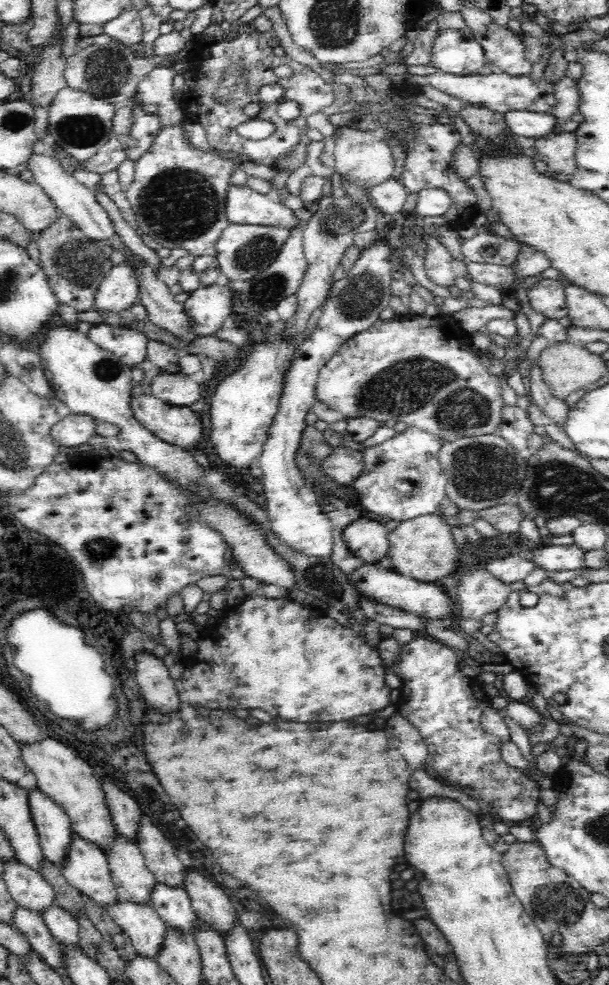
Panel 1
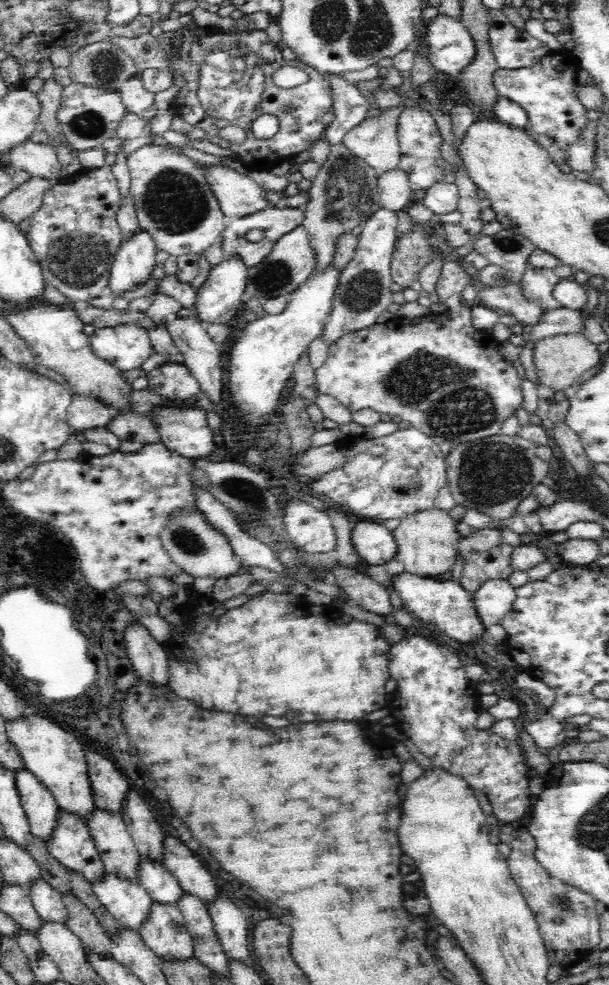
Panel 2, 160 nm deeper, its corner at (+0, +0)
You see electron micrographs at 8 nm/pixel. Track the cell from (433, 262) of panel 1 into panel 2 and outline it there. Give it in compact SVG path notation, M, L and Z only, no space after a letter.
M454 259L446 260L443 264L443 269L437 280L437 294L440 296L439 302L446 305L448 318L445 318L445 314L440 316L442 322L436 322L434 330L412 330L408 328L408 320L400 317L395 317L396 322L392 324L377 324L374 323L368 328L362 330L356 330L356 332L350 332L344 334L342 338L332 343L329 348L328 357L326 361L318 370L315 370L315 379L317 382L317 390L322 394L326 394L336 400L340 401L340 404L348 407L350 411L355 413L365 408L371 408L371 410L378 411L379 414L392 414L392 416L400 416L402 421L409 422L411 427L416 428L418 431L424 432L434 443L438 444L441 451L446 455L455 445L466 443L467 441L479 440L490 436L495 436L501 433L502 425L515 414L523 413L522 406L522 379L518 377L518 370L514 368L513 363L504 358L504 354L500 352L499 342L490 337L489 331L476 329L473 326L471 318L471 308L462 306L462 291L470 284L469 280L471 276L463 271L463 268L454 261Z

